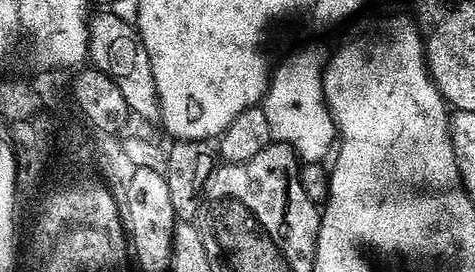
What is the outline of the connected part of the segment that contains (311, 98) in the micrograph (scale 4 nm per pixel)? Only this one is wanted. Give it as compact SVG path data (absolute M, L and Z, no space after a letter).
M302 48L299 52L290 52L279 64L277 61L273 65L266 95L260 101L264 115L268 117L271 137L287 144L299 161L308 164L325 161L325 156L331 155L336 144L336 125L326 108L322 93L323 71L323 57L318 57L312 49Z

